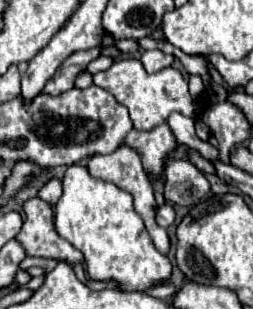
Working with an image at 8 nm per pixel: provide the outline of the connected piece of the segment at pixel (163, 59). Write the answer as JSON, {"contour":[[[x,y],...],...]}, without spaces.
{"contour":[[[154,49],[154,51],[144,51],[140,61],[148,73],[158,73],[160,69],[170,67],[174,63],[174,55],[166,55],[160,49]]]}

